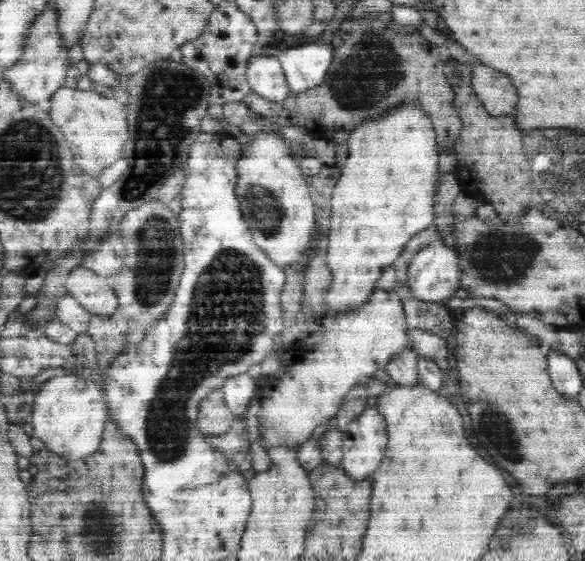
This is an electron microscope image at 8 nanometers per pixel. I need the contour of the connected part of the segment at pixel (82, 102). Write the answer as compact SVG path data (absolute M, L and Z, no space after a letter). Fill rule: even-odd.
M68 86L58 88L50 98L48 112L52 124L59 127L69 142L73 154L83 160L75 162L85 173L97 176L102 170L119 160L123 146L129 138L128 111L116 97L110 94L96 93L90 90L77 90Z

